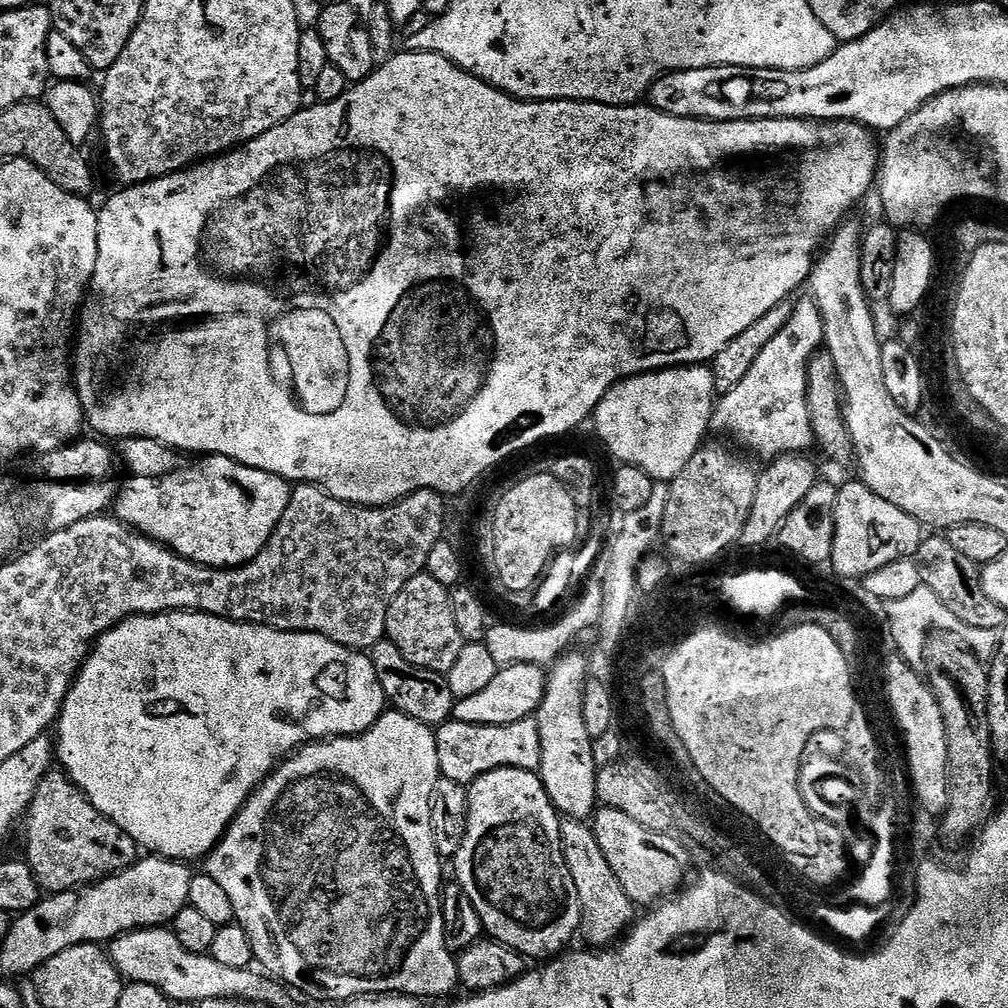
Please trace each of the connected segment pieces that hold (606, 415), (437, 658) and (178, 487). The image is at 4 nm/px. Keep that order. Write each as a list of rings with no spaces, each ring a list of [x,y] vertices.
[[[715,359],[707,360],[683,360],[677,364],[659,364],[654,368],[647,368],[641,372],[631,372],[629,376],[618,378],[618,382],[614,382],[610,386],[610,390],[606,390],[606,394],[602,398],[598,409],[598,421],[600,420],[600,432],[608,439],[608,444],[620,456],[625,456],[624,460],[631,462],[633,465],[639,465],[647,470],[656,478],[675,478],[679,472],[686,470],[686,466],[690,466],[690,462],[694,462],[694,458],[698,458],[702,454],[702,450],[707,446],[708,439],[717,431],[716,419],[720,416],[720,395],[725,395],[726,389],[721,380],[720,366]]]
[[[427,570],[410,578],[410,582],[406,582],[406,586],[402,586],[402,594],[398,594],[398,598],[394,598],[394,602],[390,602],[390,610],[386,610],[383,639],[394,642],[394,646],[398,646],[398,650],[402,650],[402,654],[414,658],[414,662],[418,662],[426,668],[437,670],[452,668],[454,662],[458,662],[458,650],[462,650],[466,639],[460,633],[456,599],[452,590],[453,585],[442,582],[442,578],[438,578],[433,572]]]
[[[157,446],[144,449],[145,452],[140,456],[144,463],[144,473],[141,476],[139,473],[138,479],[131,485],[132,497],[127,497],[127,511],[136,520],[167,534],[216,564],[245,564],[258,555],[274,534],[278,522],[282,522],[286,510],[290,510],[290,502],[294,502],[297,481],[281,472],[255,468],[219,454],[181,454]]]

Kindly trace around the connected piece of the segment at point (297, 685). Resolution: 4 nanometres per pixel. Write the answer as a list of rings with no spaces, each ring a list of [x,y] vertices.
[[[177,606],[174,608],[143,608],[140,611],[128,612],[127,615],[120,616],[119,619],[112,620],[111,623],[97,629],[89,637],[89,640],[80,646],[76,656],[76,663],[80,672],[72,682],[72,689],[69,690],[68,697],[64,699],[64,704],[60,708],[60,719],[54,725],[54,732],[58,737],[59,767],[67,772],[68,777],[84,791],[88,801],[102,814],[106,814],[106,818],[113,820],[119,828],[126,830],[126,834],[130,834],[130,838],[137,840],[141,849],[148,848],[144,850],[165,860],[178,860],[181,862],[203,861],[208,853],[216,849],[216,845],[219,844],[224,836],[224,831],[231,826],[234,818],[243,810],[245,802],[252,797],[252,791],[259,788],[261,782],[272,775],[276,765],[281,760],[291,756],[297,748],[309,742],[326,740],[337,736],[356,736],[360,732],[365,732],[370,726],[374,726],[374,722],[378,722],[378,718],[383,716],[386,711],[384,691],[378,682],[376,663],[371,651],[360,646],[343,644],[337,640],[332,640],[330,637],[322,635],[321,632],[315,632],[309,628],[280,628],[277,624],[263,624],[257,620],[239,620],[233,616],[216,612],[213,608],[181,608]]]

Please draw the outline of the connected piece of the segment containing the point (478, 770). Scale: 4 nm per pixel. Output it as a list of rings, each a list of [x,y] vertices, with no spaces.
[[[453,718],[435,729],[440,775],[465,786],[499,768],[521,768],[536,772],[542,762],[542,738],[535,719],[509,724],[467,724]]]

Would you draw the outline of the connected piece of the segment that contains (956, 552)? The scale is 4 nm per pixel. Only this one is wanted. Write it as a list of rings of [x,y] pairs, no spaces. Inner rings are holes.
[[[929,531],[919,558],[922,562],[922,571],[926,574],[926,585],[938,594],[938,598],[964,628],[966,626],[972,630],[1002,629],[1006,613],[1002,606],[996,606],[990,598],[986,598],[986,590],[980,584],[981,565],[974,558],[970,558],[970,554],[965,554],[947,531]]]

